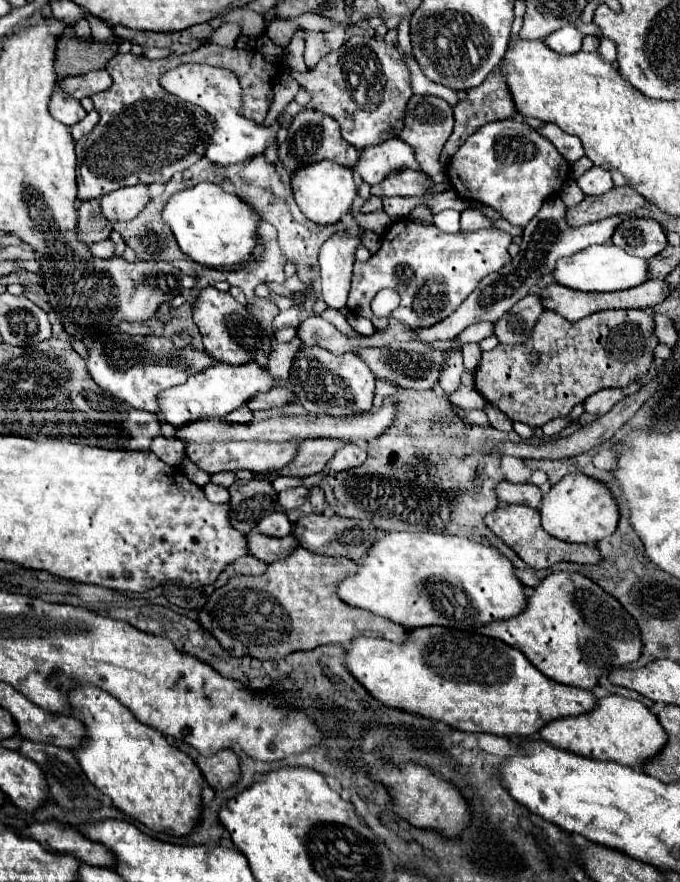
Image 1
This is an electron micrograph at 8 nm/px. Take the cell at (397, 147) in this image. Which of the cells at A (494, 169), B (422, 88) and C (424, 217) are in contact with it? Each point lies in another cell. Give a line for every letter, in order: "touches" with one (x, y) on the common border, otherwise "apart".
A: apart
B: apart
C: apart

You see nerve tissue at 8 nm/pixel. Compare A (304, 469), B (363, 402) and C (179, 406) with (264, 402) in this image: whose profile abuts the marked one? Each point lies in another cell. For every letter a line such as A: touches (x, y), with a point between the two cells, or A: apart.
A: apart
B: touches (292, 391)
C: touches (261, 392)

